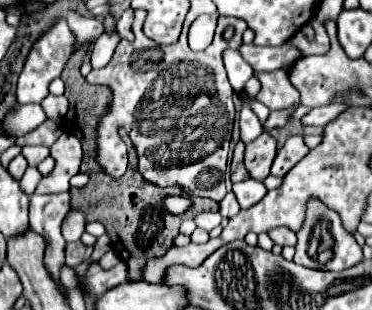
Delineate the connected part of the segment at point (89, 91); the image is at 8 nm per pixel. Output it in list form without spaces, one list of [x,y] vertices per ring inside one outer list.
[[[89,45],[83,47],[83,49],[79,49],[79,51],[67,61],[67,65],[65,65],[63,73],[61,73],[61,79],[65,81],[65,97],[69,99],[69,111],[67,111],[67,115],[63,117],[63,127],[65,127],[65,131],[69,131],[69,133],[73,131],[73,133],[79,137],[79,141],[83,143],[83,153],[85,153],[83,165],[89,163],[89,161],[91,161],[91,163],[95,161],[97,119],[99,119],[101,115],[105,115],[105,113],[107,113],[107,105],[111,105],[111,89],[101,87],[101,85],[89,85],[89,83],[85,81],[85,77],[79,73],[79,65],[83,63],[85,53],[89,53]]]

